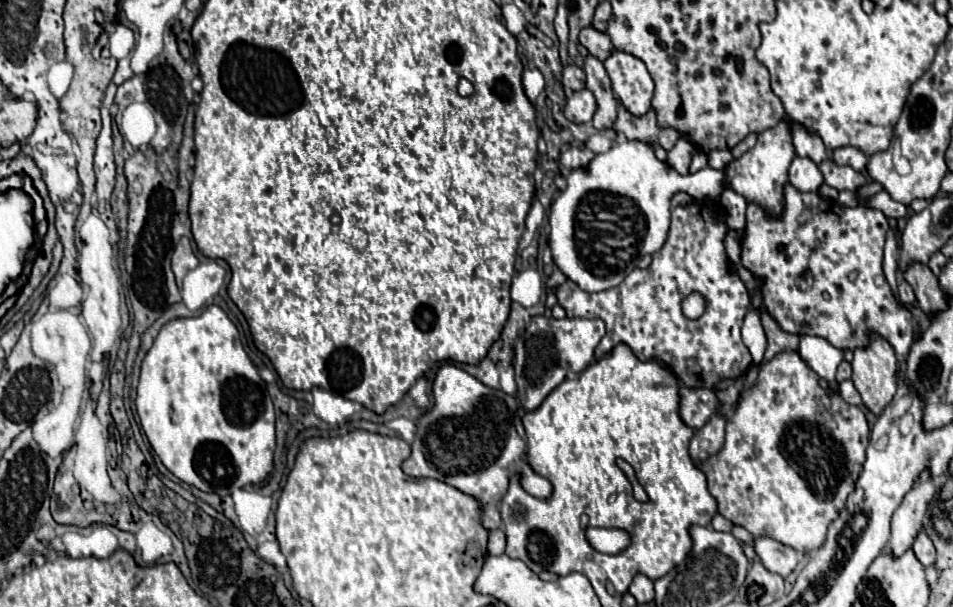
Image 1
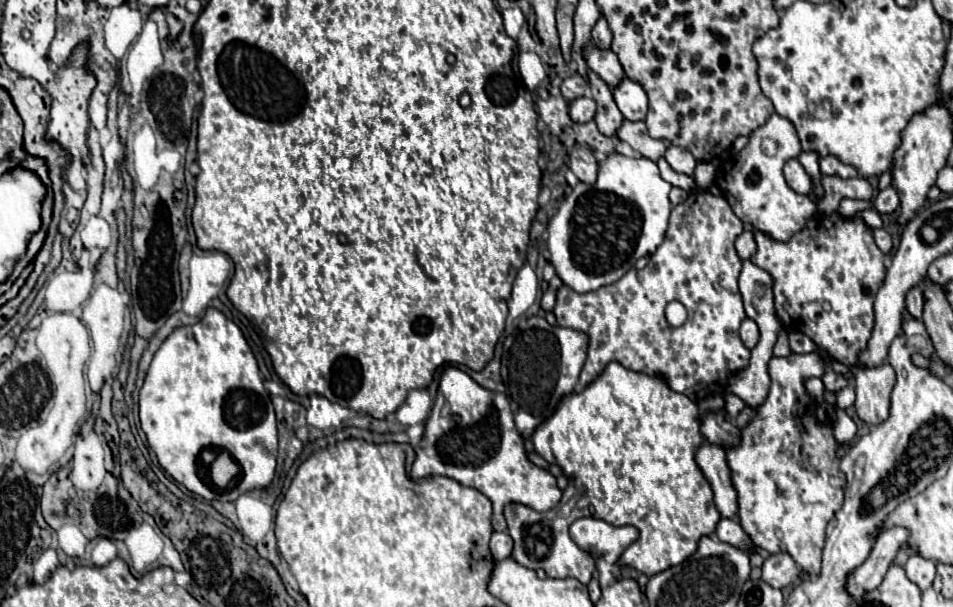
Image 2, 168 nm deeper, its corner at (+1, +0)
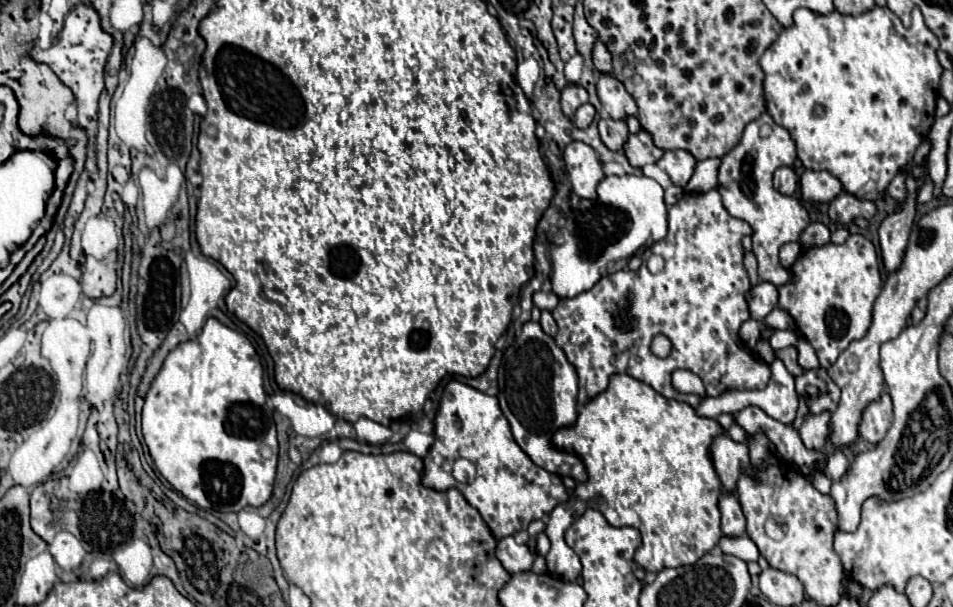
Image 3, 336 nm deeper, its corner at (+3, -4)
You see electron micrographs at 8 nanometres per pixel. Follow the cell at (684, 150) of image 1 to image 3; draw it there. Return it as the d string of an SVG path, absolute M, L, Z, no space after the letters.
M665 151L665 155L657 163L675 185L685 187L695 171L697 161L687 151Z

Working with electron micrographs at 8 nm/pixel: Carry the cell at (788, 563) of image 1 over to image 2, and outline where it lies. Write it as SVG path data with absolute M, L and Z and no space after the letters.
M787 553L771 555L763 563L763 579L765 579L765 583L769 583L771 587L777 587L777 589L783 589L783 587L791 585L793 581L797 581L799 573L801 571L799 571L797 563Z

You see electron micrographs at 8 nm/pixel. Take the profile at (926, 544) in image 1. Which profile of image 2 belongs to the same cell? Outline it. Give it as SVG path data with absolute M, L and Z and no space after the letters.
M913 553L913 555L909 557L907 565L905 565L905 573L907 573L907 577L909 577L921 591L925 591L925 589L931 587L933 579L935 579L935 563L933 563L933 561L927 561L927 559L923 559L921 555L915 555L915 553Z

